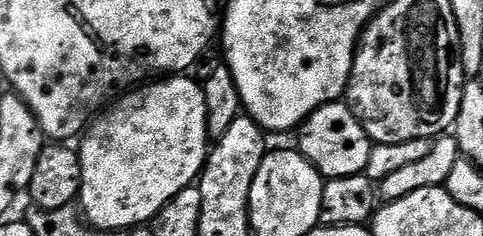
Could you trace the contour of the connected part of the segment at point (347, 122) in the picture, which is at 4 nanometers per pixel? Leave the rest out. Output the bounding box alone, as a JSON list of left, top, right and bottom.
[298,102,373,180]

